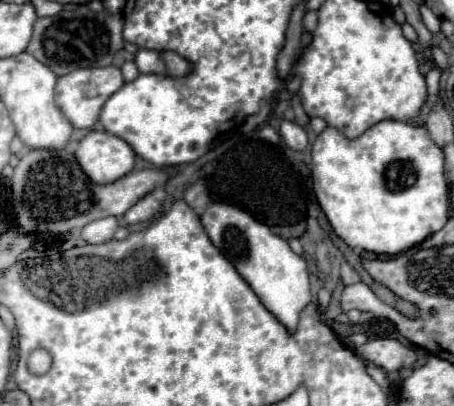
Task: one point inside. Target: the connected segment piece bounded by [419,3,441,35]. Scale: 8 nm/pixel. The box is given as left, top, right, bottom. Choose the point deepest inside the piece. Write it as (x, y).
(429, 18)

